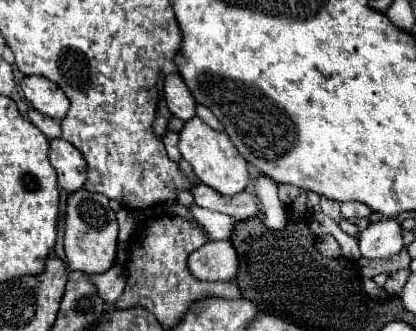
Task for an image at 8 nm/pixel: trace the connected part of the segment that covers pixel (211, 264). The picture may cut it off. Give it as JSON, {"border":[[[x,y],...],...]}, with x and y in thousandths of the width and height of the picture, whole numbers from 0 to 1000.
{"border":[[[502,728],[454,770],[454,813],[483,849],[565,849],[575,776],[555,728]]]}

